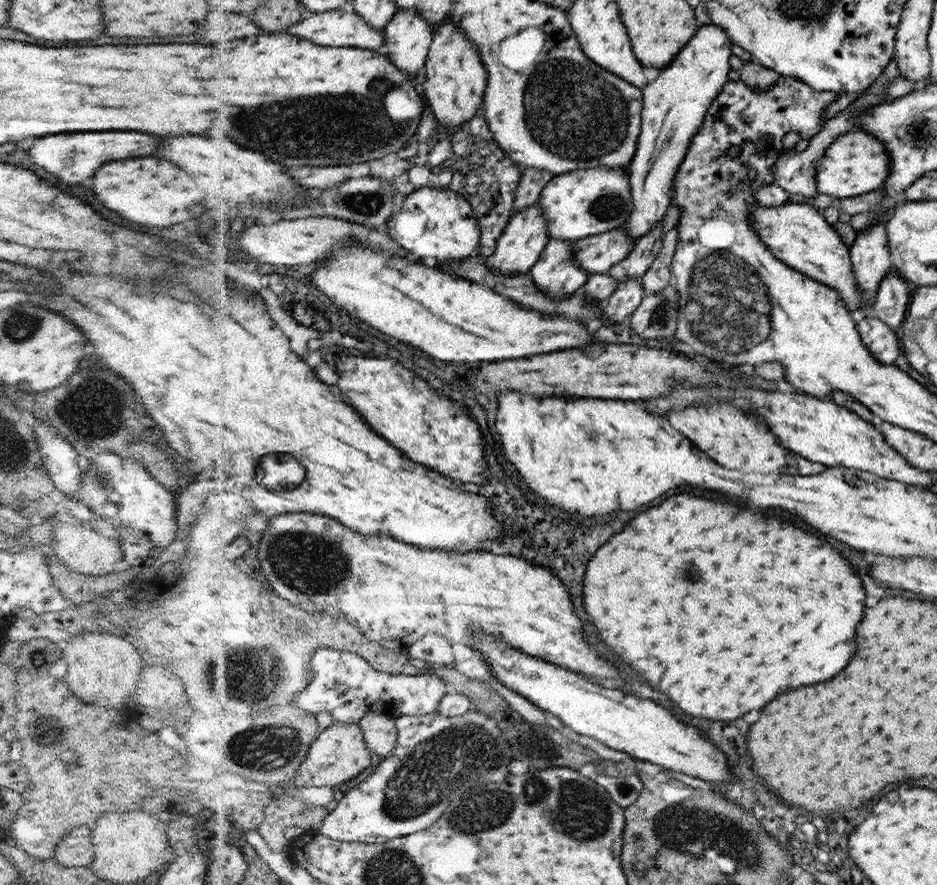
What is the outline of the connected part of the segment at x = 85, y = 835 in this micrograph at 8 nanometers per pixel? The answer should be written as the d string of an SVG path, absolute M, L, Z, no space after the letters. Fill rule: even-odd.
M80 825L65 834L55 851L55 860L64 867L89 867L94 861L91 825Z

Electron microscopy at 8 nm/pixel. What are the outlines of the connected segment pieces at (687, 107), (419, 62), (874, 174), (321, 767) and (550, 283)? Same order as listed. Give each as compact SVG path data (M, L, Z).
M701 26L694 38L679 52L678 58L661 69L652 83L642 88L642 130L638 150L628 166L635 210L632 210L631 218L622 226L636 241L658 226L663 221L666 210L670 209L674 176L678 174L689 152L692 138L699 132L716 96L729 81L728 60L732 56L730 37L719 26Z
M415 9L400 11L385 30L389 59L404 72L418 77L426 70L435 32L432 22Z
M852 130L838 136L824 151L821 162L816 166L816 186L819 194L832 196L837 202L881 188L887 182L891 168L890 152L882 140L876 140L862 130Z
M335 723L319 735L317 742L312 745L311 751L300 768L300 774L291 781L290 785L332 786L336 788L338 784L346 784L350 780L358 778L362 772L366 772L374 764L372 752L361 723Z
M551 239L546 246L546 250L542 252L539 262L528 272L535 281L536 288L540 288L540 292L548 294L552 300L559 298L568 298L574 295L576 290L586 286L588 278L591 274L579 264L576 260L575 242L570 240L554 240Z

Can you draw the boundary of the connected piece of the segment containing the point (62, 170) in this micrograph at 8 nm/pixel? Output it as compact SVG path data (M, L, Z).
M62 132L60 136L44 136L34 140L28 150L34 164L42 166L46 172L58 176L64 184L76 186L84 178L94 176L94 172L108 160L132 158L132 156L148 156L154 152L156 140L148 134L140 132Z

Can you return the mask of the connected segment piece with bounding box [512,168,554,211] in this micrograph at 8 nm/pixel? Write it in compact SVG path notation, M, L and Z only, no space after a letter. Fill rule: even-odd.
M524 168L520 183L516 187L513 211L524 210L526 206L532 206L539 202L540 193L546 184L552 179L552 174L538 168Z

